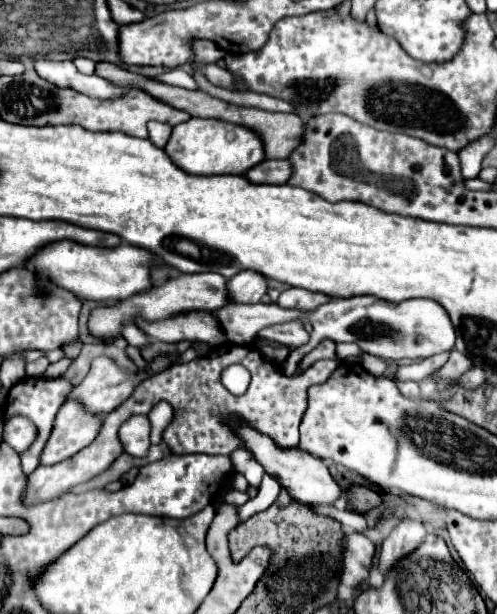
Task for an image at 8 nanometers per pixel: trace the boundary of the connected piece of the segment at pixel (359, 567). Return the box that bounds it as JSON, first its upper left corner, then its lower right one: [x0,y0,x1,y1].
[341,531,375,587]

